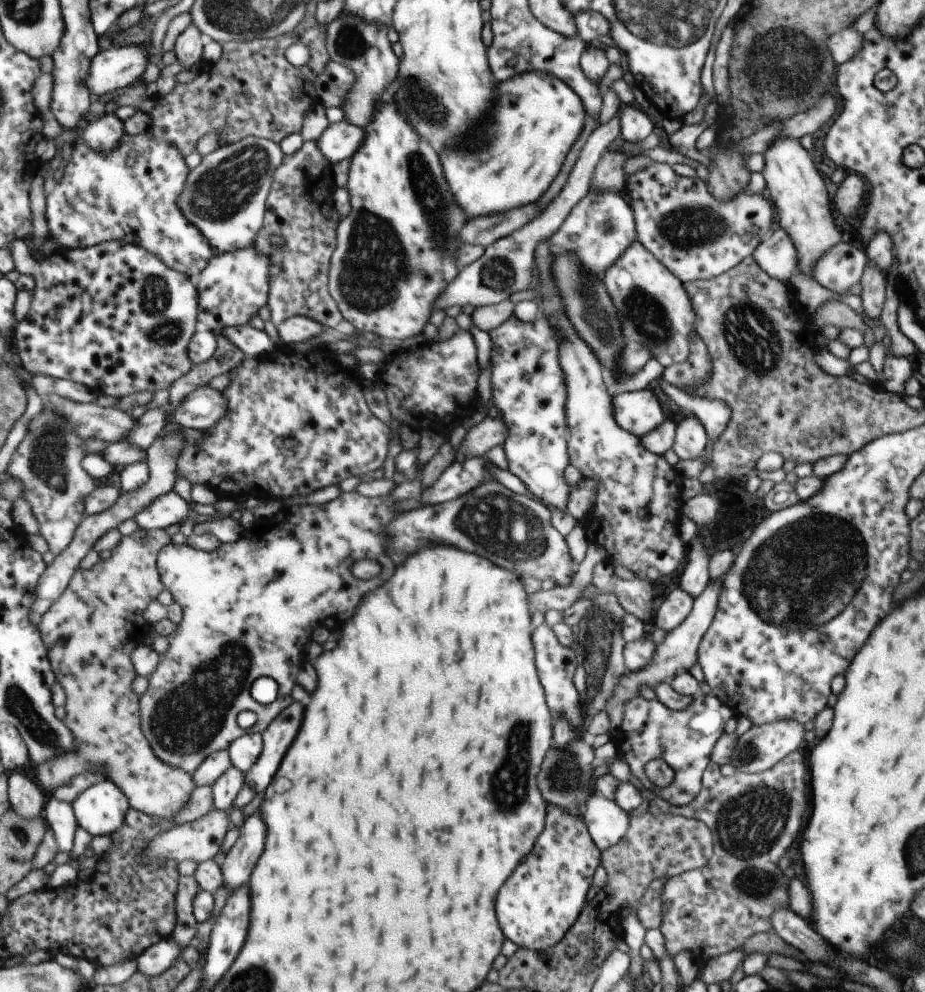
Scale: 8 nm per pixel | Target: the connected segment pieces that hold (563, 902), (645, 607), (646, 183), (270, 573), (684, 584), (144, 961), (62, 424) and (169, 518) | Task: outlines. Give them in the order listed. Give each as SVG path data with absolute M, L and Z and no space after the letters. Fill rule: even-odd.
M550 804L546 828L496 898L496 916L500 928L506 930L506 938L516 946L533 951L556 945L590 904L598 870L602 870L602 849L589 833L583 816L574 818L568 810Z
M637 577L633 580L615 578L613 592L626 613L633 614L644 622L651 618L654 593L652 585L650 580L642 580Z
M667 163L650 164L635 174L627 175L625 192L630 194L633 212L637 216L638 242L657 255L683 284L716 278L740 264L762 243L762 237L770 230L774 217L772 203L762 194L746 190L746 193L737 194L728 202L720 202L708 192L707 184L698 176L680 176Z
M356 490L343 492L337 499L324 504L285 506L276 514L277 523L272 531L261 533L258 540L244 538L239 543L224 543L220 550L212 553L188 542L183 545L172 543L162 550L159 558L162 578L175 602L183 607L184 618L178 630L168 637L172 644L170 652L162 656L162 662L151 678L150 690L142 696L141 704L145 734L164 762L195 773L212 754L230 750L239 738L248 733L266 732L274 720L296 702L292 690L298 684L298 674L306 662L305 645L307 647L308 642L313 641L314 632L318 628L342 630L370 586L378 586L392 576L394 564L384 554L384 544L388 544L386 524L394 522L398 516L394 507L398 502L400 500L390 496L366 497ZM374 552L378 552L378 563L368 559L374 558ZM230 644L243 646L243 652L251 661L243 686L239 683L228 690L226 686L218 687L215 682L214 686L212 682L210 686L198 686L208 681L198 674L206 670L206 666L212 668L212 662L218 662ZM264 676L271 676L280 684L280 698L272 704L260 704L252 694L252 686ZM224 698L233 702L228 710L224 710ZM244 711L258 715L256 724L247 730L238 724L238 714Z
M695 536L691 542L690 560L688 566L682 571L679 587L697 599L711 580L708 576L711 558L708 550L704 548L704 542L698 536Z
M173 938L160 941L138 958L139 970L148 976L162 976L178 962L183 953L182 946L176 944Z
M44 409L30 422L27 435L13 454L7 470L10 477L24 487L23 497L30 500L42 526L42 535L52 546L56 558L77 540L80 524L88 515L88 496L96 492L96 480L86 470L86 458L90 456L90 452L84 450L86 440L88 438L74 430L72 422Z
M170 492L162 498L158 498L150 508L146 508L142 514L138 514L135 520L142 529L164 530L168 526L184 524L194 511L190 503L182 498L178 492Z

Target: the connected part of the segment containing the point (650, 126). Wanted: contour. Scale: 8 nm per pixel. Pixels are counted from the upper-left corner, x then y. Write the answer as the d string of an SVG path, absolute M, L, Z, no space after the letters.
M622 103L618 110L620 114L621 138L628 142L644 140L659 124L654 124L648 114L635 103Z

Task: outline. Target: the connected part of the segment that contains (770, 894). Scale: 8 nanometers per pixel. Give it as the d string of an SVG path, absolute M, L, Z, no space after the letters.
M809 750L794 751L788 754L786 758L783 758L774 764L774 766L761 773L738 773L733 776L725 777L720 773L720 766L716 763L709 765L707 772L703 778L703 789L701 794L697 797L697 800L690 802L689 805L677 807L667 800L664 800L660 796L655 796L653 800L645 805L645 808L650 812L673 812L675 815L682 815L688 819L696 819L702 821L708 828L713 836L713 856L710 858L709 864L702 869L693 869L692 871L682 873L673 877L669 877L667 884L665 885L665 892L663 893L663 903L665 904L663 911L664 920L660 925L662 936L664 936L664 946L666 946L666 952L673 958L677 959L680 953L690 953L695 958L695 961L705 963L710 958L720 957L721 954L732 952L736 949L742 949L744 943L752 936L768 932L773 927L773 916L777 912L778 908L789 908L791 899L789 898L788 889L790 888L790 874L786 874L787 868L787 855L790 854L790 846L794 842L794 846L798 846L798 842L802 842L802 834L806 830L806 814L804 814L804 808L806 808L806 790L810 790L810 757L808 756Z

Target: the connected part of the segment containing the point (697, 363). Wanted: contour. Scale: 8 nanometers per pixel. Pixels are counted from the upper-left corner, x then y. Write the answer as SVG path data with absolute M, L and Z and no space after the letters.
M696 331L690 332L689 356L684 362L665 367L661 378L670 386L679 388L689 395L698 395L698 389L712 374L712 362L702 338Z

